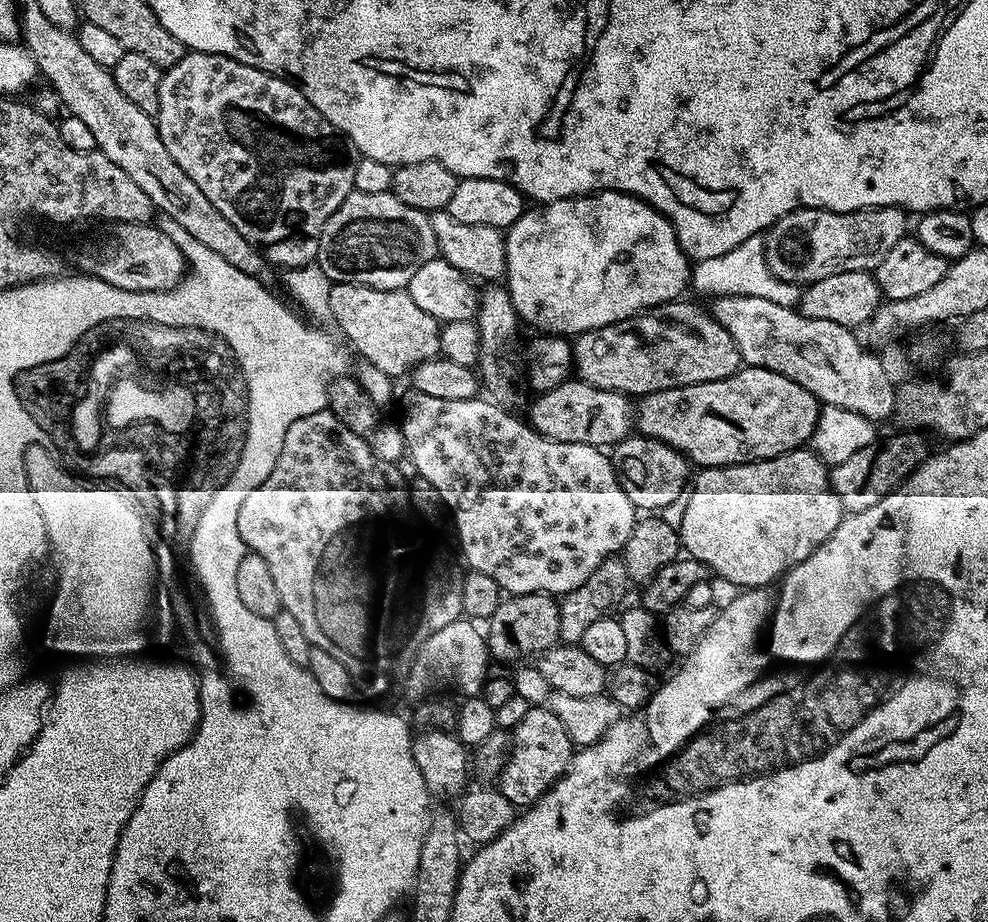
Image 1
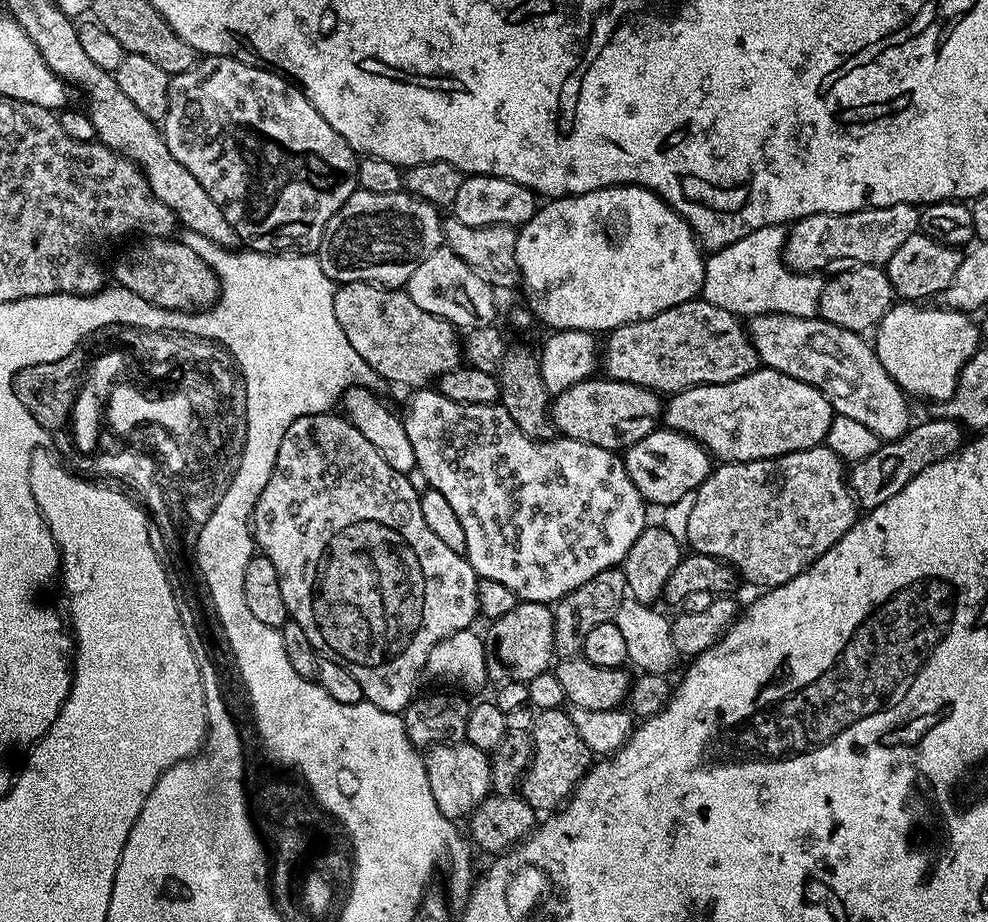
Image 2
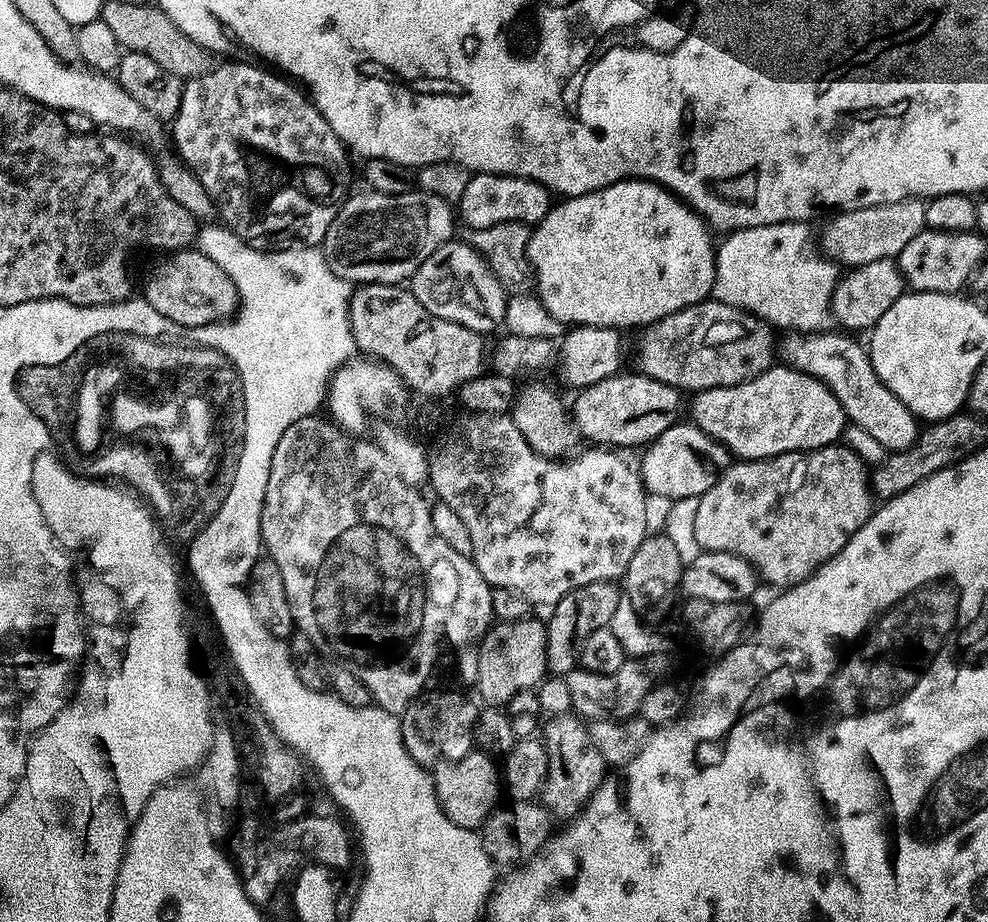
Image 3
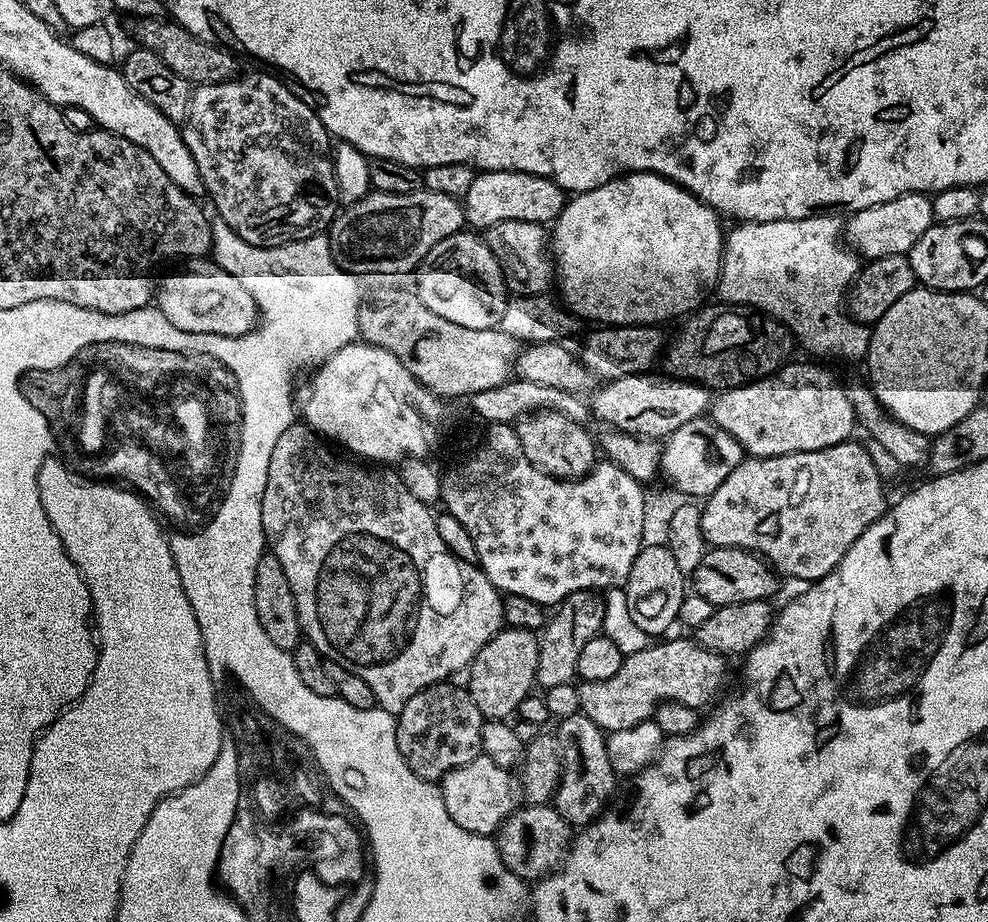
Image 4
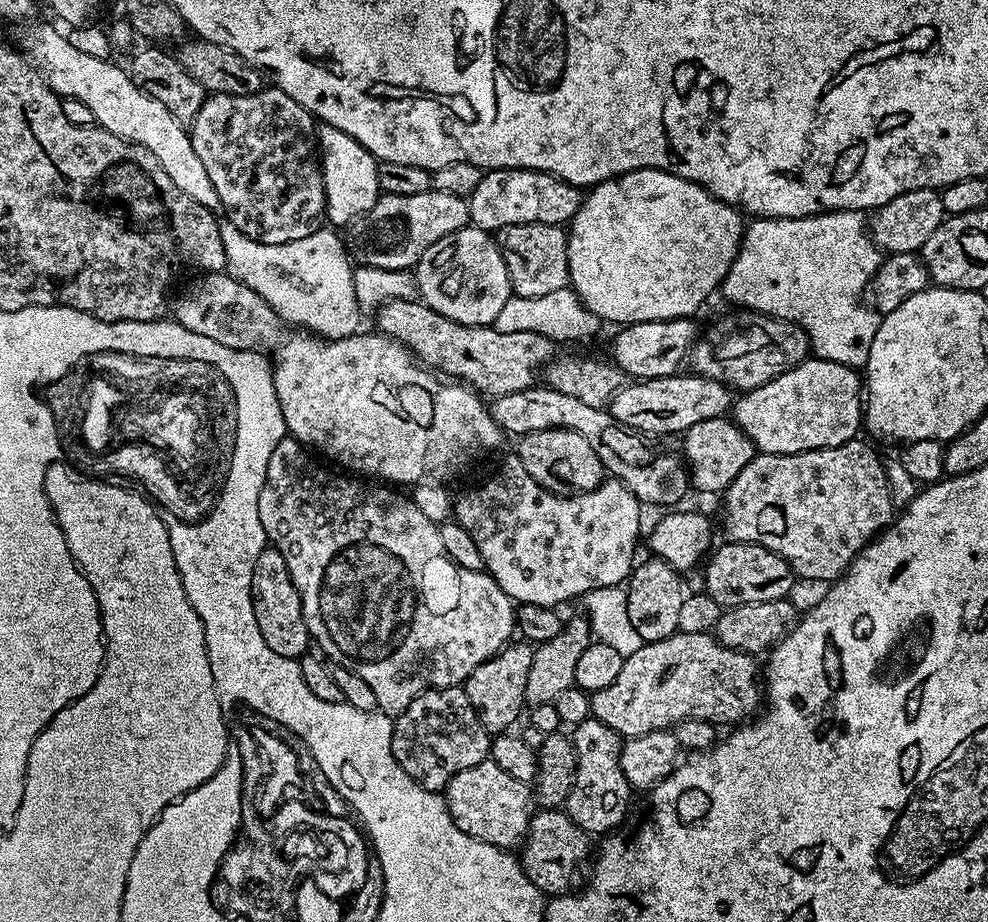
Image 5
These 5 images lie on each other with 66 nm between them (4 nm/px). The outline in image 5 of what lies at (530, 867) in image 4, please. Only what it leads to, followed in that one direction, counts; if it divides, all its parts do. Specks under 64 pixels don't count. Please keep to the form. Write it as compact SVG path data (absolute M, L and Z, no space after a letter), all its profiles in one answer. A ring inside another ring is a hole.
M540 810L532 817L528 830L518 852L520 865L524 867L526 878L538 886L545 894L564 894L569 891L572 879L584 859L589 859L589 833L584 832L563 810Z

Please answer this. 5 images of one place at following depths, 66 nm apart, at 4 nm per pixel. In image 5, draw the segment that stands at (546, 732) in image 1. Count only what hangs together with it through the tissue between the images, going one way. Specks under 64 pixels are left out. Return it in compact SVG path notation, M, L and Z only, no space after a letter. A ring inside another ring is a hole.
M589 718L571 729L570 739L576 755L576 773L569 796L562 805L571 820L580 829L589 834L608 834L624 820L628 812L628 792L630 786L626 782L626 774L622 774L620 746L622 737L606 722Z

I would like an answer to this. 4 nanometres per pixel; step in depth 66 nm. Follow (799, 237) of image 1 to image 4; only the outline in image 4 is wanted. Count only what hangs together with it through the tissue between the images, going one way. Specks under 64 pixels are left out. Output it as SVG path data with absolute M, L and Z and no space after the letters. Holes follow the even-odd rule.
M907 192L890 202L858 210L847 218L842 228L843 239L847 247L865 261L886 258L890 254L905 255L934 223L931 199L923 192Z

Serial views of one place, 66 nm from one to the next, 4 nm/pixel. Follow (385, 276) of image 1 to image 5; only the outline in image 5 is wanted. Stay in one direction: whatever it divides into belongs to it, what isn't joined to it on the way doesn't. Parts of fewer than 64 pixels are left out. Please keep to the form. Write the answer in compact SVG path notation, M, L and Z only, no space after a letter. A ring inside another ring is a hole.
M423 192L405 196L381 195L366 214L347 225L342 239L346 251L357 265L382 270L412 270L417 262L446 234L469 227L468 202L465 197L441 192Z

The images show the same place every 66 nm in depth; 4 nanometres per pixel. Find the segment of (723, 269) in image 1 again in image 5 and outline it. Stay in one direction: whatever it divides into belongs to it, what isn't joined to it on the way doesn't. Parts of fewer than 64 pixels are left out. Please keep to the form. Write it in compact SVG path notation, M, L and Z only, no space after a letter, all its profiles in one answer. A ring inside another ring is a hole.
M821 212L815 216L803 216L802 218L790 218L789 220L774 220L771 218L756 218L744 229L744 241L740 243L738 254L730 266L722 285L722 293L732 304L740 308L752 308L753 313L772 316L775 320L785 320L791 324L797 324L808 335L810 352L817 360L829 360L838 362L847 368L863 369L870 358L870 345L874 343L874 334L878 334L882 316L871 303L864 304L863 296L869 291L872 279L880 268L882 253L872 240L872 233L866 227L866 216L859 212Z

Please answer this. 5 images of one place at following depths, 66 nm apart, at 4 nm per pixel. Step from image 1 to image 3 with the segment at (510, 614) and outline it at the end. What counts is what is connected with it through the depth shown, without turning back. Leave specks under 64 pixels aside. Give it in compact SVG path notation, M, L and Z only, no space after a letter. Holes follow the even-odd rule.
M543 619L515 620L514 622L496 622L487 632L479 637L478 647L478 678L474 685L475 691L480 691L483 703L488 706L507 706L511 698L518 694L518 690L536 688L540 681L545 679L548 672L548 659L546 658L546 634L548 625Z

